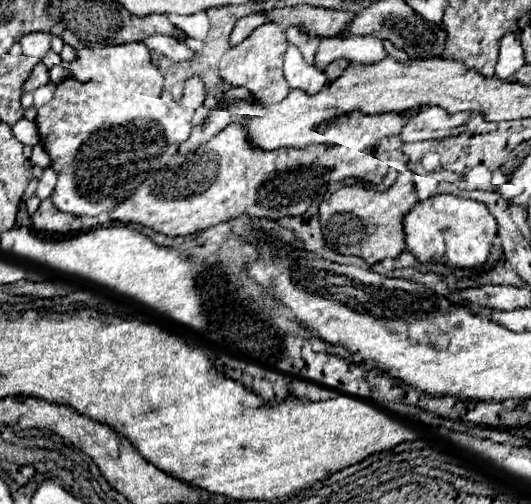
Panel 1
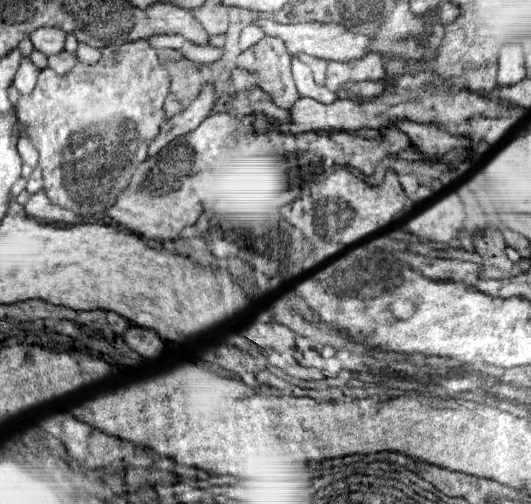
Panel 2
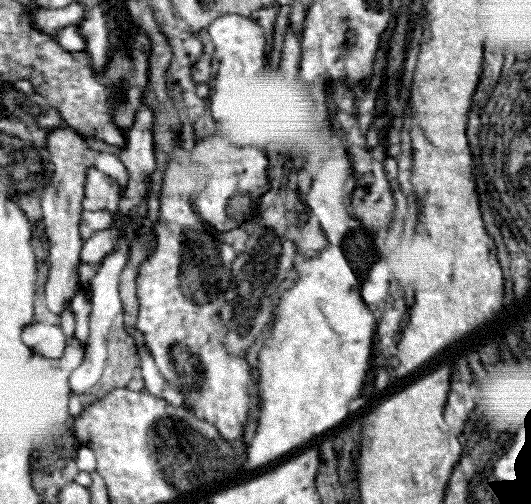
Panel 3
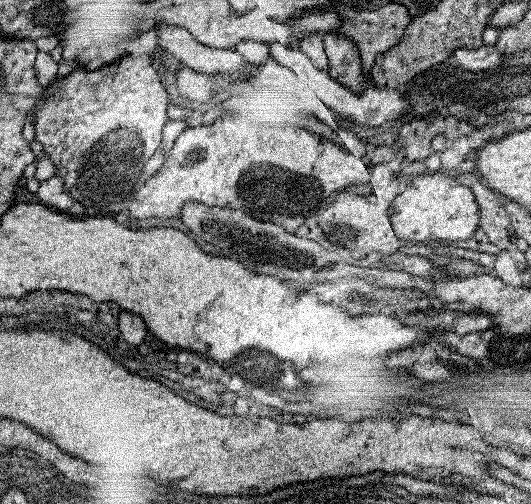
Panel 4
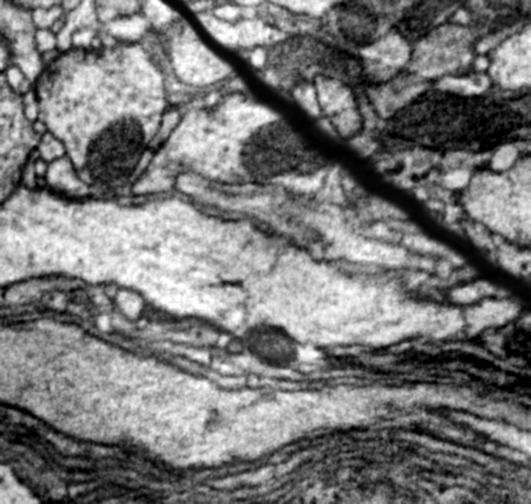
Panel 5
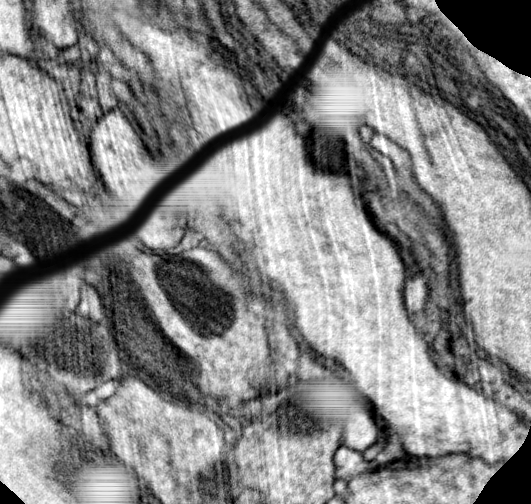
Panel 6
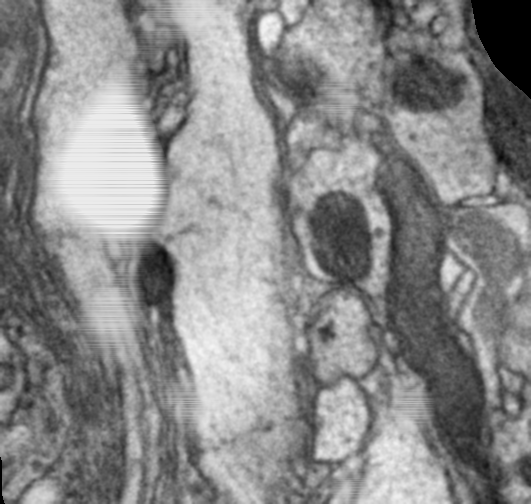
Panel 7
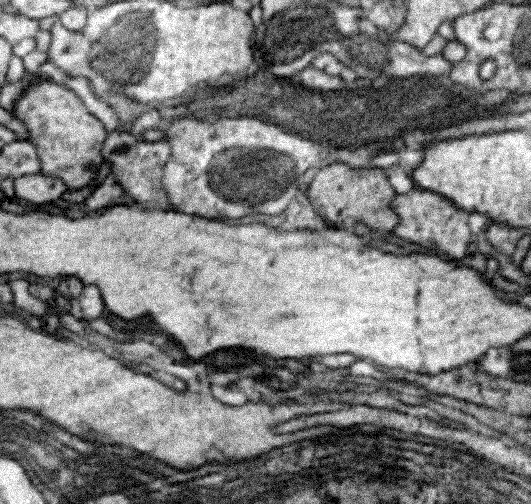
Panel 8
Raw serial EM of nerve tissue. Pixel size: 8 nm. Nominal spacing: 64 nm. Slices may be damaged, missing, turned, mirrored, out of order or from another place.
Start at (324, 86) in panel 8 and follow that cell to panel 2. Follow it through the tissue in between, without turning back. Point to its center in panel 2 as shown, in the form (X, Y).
(319, 66)

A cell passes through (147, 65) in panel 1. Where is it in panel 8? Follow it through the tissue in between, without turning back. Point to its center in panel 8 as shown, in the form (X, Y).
(69, 138)

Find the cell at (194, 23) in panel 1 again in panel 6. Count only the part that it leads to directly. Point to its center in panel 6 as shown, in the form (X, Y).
(95, 432)

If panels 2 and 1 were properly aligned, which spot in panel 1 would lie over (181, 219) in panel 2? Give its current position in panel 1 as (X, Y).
(202, 217)

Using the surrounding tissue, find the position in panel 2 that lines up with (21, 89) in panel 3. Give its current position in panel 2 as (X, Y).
(453, 9)

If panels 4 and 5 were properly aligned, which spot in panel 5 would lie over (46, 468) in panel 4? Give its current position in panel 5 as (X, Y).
(38, 446)

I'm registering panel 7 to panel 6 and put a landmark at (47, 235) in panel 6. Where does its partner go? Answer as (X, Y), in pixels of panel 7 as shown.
(457, 407)

